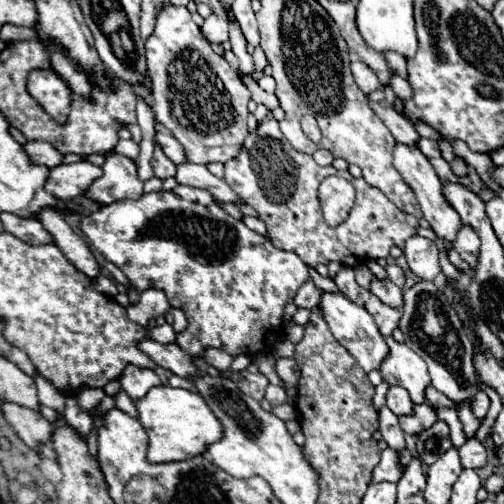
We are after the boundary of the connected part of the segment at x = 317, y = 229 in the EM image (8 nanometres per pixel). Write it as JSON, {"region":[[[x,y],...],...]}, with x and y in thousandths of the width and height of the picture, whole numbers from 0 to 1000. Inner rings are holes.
{"region":[[[532,226],[512,258],[500,262],[476,306],[444,325],[448,365],[512,421],[512,437],[528,444],[532,476],[556,492],[587,500],[599,520],[615,528],[675,520],[683,528],[722,524],[726,512],[770,512],[778,488],[802,492],[802,480],[813,468],[825,468],[825,456],[810,448],[806,425],[790,417],[750,373],[730,369],[718,353],[702,353],[694,341],[671,341],[663,329],[631,329],[615,306],[587,302],[579,286],[563,274],[552,254],[552,238]],[[671,345],[698,361],[706,373],[706,405],[690,437],[667,452],[655,452],[635,417],[631,369],[655,349]]]}

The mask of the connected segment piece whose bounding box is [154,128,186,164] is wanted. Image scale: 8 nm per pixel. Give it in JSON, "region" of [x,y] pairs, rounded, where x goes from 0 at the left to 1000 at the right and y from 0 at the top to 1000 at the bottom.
{"region":[[[313,254],[310,266],[306,266],[306,282],[321,294],[321,302],[325,302],[345,325],[369,321],[369,310],[365,310],[365,294],[361,294],[361,286],[357,286],[337,262]]]}

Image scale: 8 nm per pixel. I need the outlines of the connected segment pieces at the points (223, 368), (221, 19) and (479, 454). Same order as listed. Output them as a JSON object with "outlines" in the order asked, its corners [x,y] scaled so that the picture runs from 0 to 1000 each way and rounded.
{"outlines":[[[[413,690],[413,698],[405,698],[405,714],[433,730],[437,738],[452,738],[456,734],[456,718],[460,718],[460,706],[452,706],[444,694],[433,694],[433,690]]],[[[421,28],[405,40],[405,52],[401,52],[401,63],[405,71],[417,79],[417,83],[429,83],[429,87],[440,87],[452,79],[452,36],[448,32],[433,32],[433,28]]],[[[925,873],[913,889],[909,889],[909,901],[913,901],[913,917],[921,929],[952,929],[964,921],[964,909],[968,909],[968,897],[964,889],[944,873]]]]}

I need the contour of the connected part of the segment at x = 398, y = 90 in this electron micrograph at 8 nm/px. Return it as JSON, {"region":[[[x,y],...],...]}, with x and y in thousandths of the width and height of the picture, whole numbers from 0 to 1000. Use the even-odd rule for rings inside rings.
{"region":[[[786,143],[780,145],[774,165],[780,181],[800,198],[810,198],[817,192],[817,175],[810,161],[792,151]]]}

